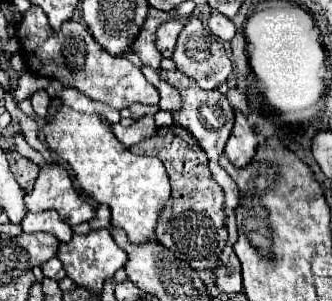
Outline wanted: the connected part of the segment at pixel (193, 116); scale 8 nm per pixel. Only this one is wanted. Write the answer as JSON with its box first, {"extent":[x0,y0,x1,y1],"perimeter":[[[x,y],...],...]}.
{"extent":[162,70,239,235],"perimeter":[[[179,70],[163,71],[162,80],[166,81],[171,86],[175,87],[181,95],[181,109],[179,111],[173,111],[173,123],[175,125],[181,125],[185,127],[187,131],[191,131],[191,135],[199,141],[199,145],[203,147],[203,151],[209,155],[209,169],[211,169],[211,175],[215,177],[215,181],[223,187],[223,193],[225,193],[225,213],[227,213],[227,231],[229,235],[237,235],[237,227],[235,227],[235,207],[239,205],[239,193],[237,193],[237,187],[233,183],[233,179],[229,177],[229,173],[219,167],[219,157],[223,155],[223,149],[225,149],[225,143],[229,139],[229,133],[233,129],[233,123],[235,123],[235,115],[233,115],[233,109],[227,101],[227,97],[223,93],[219,93],[217,89],[211,89],[211,91],[203,91],[196,81],[189,79],[185,74]]]}

